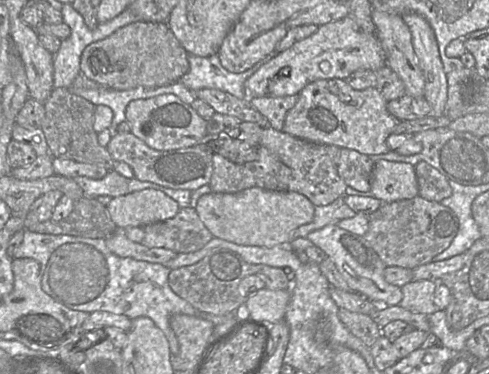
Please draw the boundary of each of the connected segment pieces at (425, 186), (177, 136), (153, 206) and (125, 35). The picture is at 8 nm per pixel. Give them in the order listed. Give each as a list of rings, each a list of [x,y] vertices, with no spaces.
[[[419,161],[415,165],[415,173],[420,197],[440,203],[452,195],[447,178],[427,162]]]
[[[174,94],[131,101],[126,108],[126,121],[134,136],[159,151],[192,147],[207,135],[206,120]]]
[[[156,189],[112,198],[106,208],[116,227],[123,229],[167,220],[180,210],[175,200]]]
[[[137,21],[89,44],[82,52],[80,71],[101,87],[130,90],[175,83],[189,70],[188,53],[166,23]]]

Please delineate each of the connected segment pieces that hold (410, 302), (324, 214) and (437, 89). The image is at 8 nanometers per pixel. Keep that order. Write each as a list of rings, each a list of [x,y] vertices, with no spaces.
[[[417,280],[401,287],[402,300],[399,305],[413,313],[431,315],[440,310],[433,302],[437,282]]]
[[[343,196],[325,206],[315,206],[314,219],[291,232],[291,240],[306,238],[309,233],[319,230],[327,225],[337,225],[343,219],[353,218],[356,215],[344,201]]]
[[[405,13],[401,16],[410,29],[413,49],[424,76],[424,97],[431,106],[429,116],[443,116],[448,94],[447,74],[439,55],[434,31],[429,23],[416,13]]]

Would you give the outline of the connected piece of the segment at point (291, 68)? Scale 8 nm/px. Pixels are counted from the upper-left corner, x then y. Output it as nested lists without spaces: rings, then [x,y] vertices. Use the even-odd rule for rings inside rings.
[[[346,16],[318,26],[312,35],[277,54],[245,81],[244,88],[248,98],[298,95],[310,82],[345,79],[357,70],[376,72],[385,65],[384,52],[376,34],[362,31],[350,16]]]

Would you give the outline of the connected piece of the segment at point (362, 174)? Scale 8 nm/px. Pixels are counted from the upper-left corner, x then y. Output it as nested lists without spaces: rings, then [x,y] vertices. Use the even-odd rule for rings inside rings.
[[[341,148],[337,171],[347,186],[360,192],[370,191],[374,163],[366,154]]]

